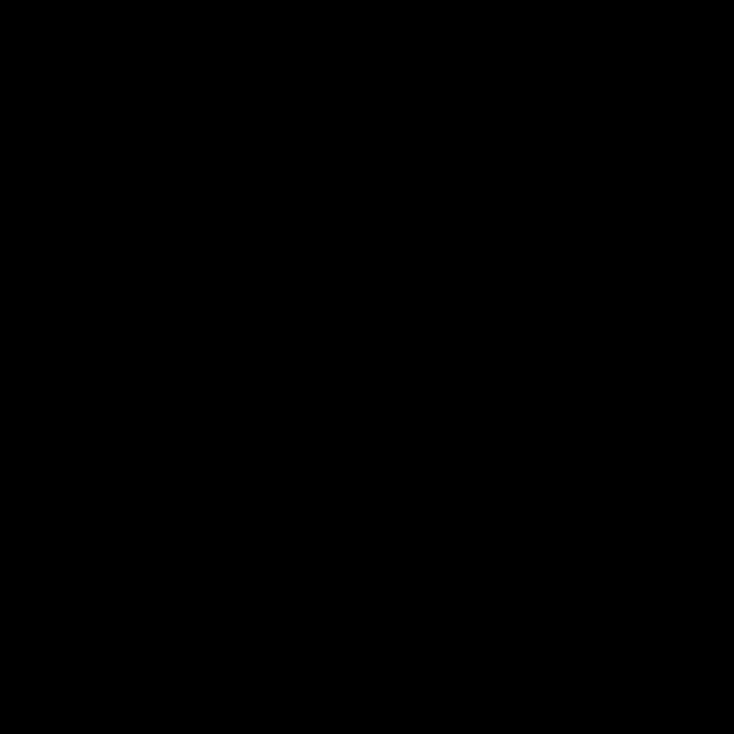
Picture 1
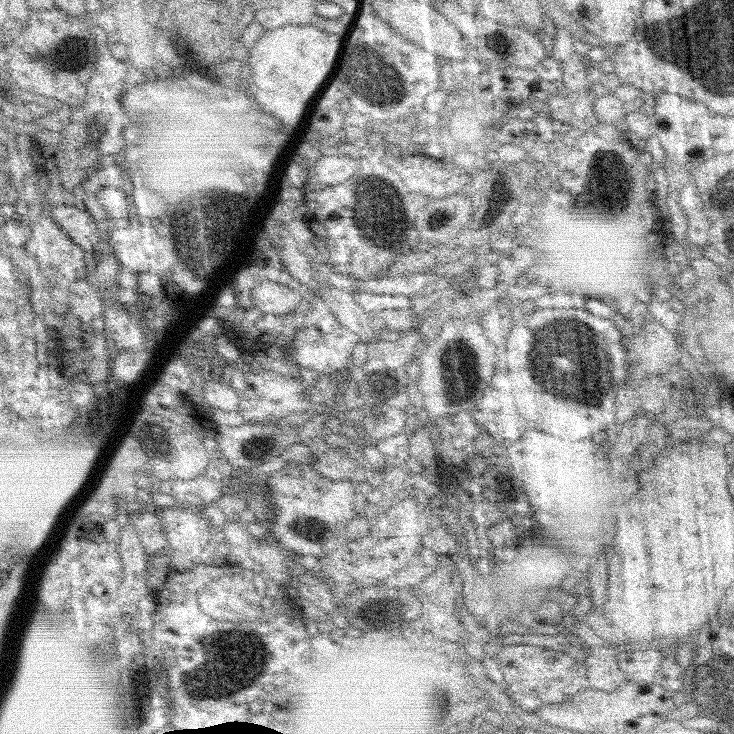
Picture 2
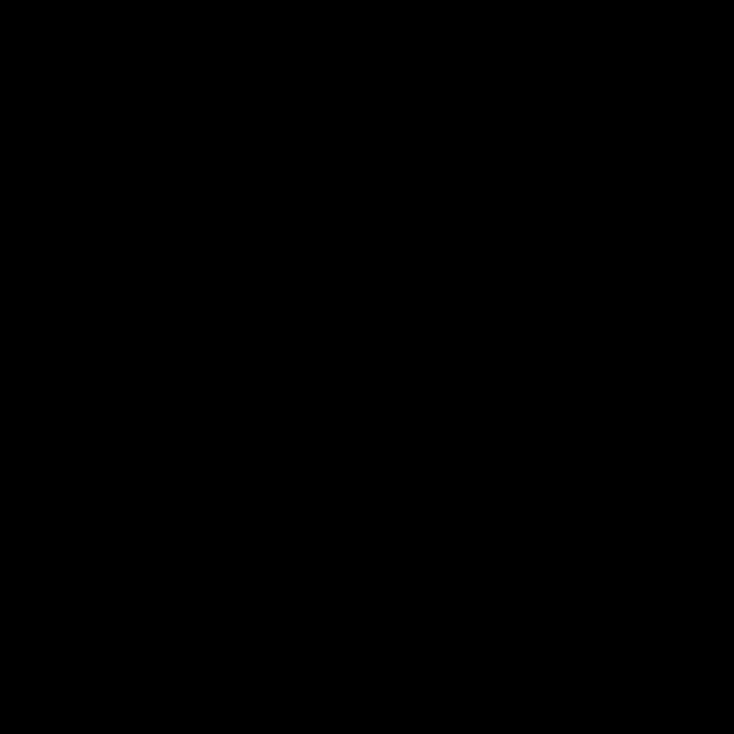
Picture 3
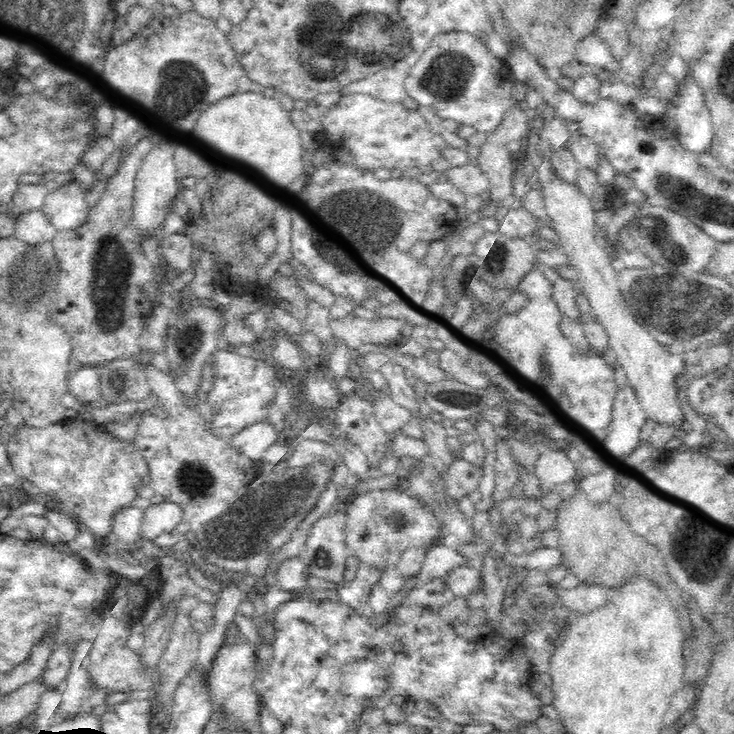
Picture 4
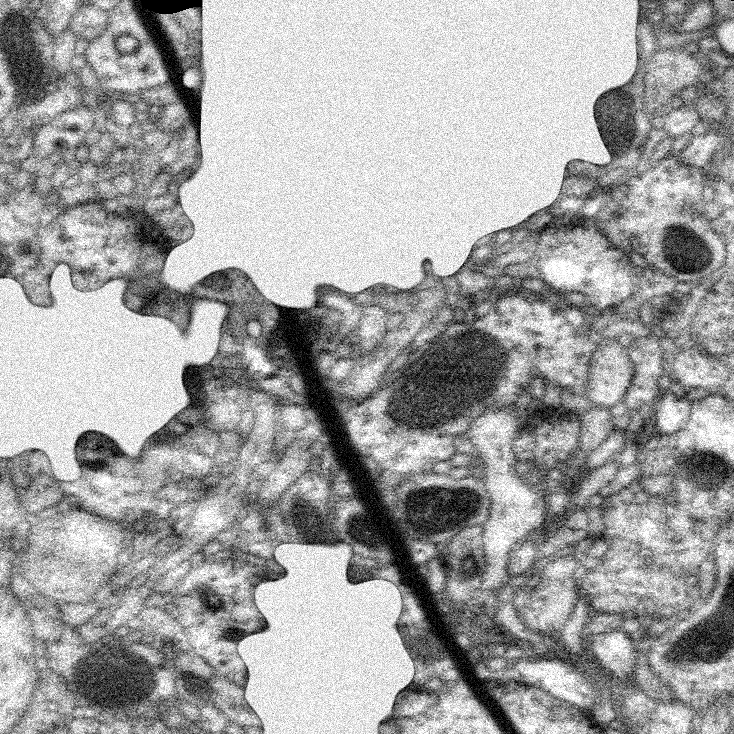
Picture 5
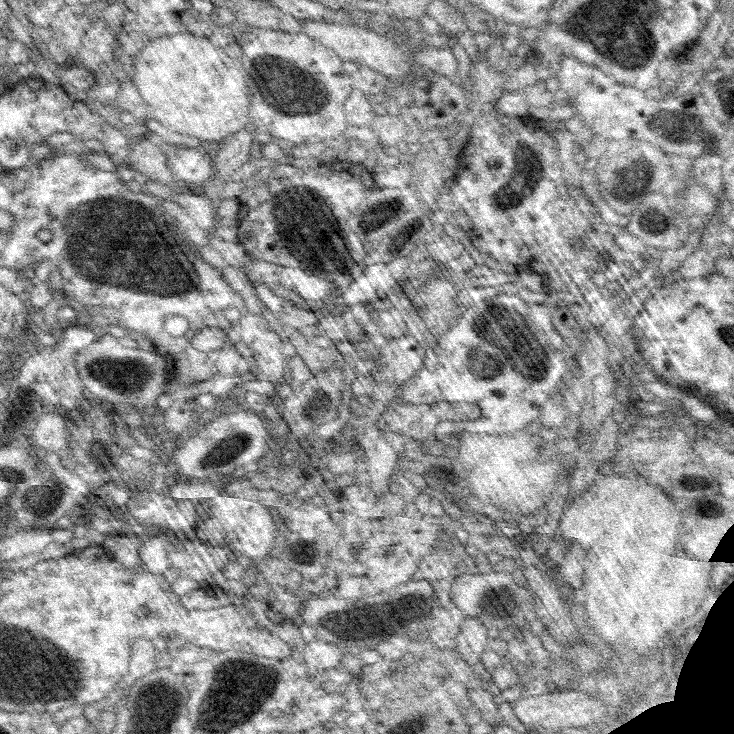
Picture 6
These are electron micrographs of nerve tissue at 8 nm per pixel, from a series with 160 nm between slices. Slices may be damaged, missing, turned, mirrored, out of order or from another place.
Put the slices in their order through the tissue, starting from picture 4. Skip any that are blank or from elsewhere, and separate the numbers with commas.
4, 5, 6, 2

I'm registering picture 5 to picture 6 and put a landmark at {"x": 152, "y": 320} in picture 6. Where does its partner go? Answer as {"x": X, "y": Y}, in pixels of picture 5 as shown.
{"x": 418, "y": 456}

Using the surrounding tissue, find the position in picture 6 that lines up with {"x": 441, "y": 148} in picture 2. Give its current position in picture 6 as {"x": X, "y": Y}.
{"x": 357, "y": 154}

